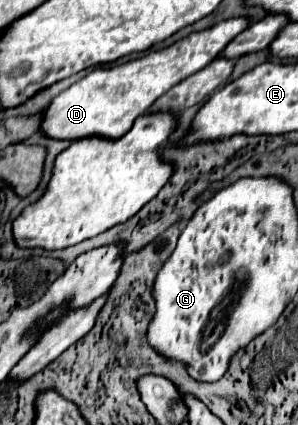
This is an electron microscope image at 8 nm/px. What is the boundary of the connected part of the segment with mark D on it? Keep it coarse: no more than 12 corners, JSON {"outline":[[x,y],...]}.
{"outline":[[225,19],[59,93],[53,139],[117,139],[251,25]]}

